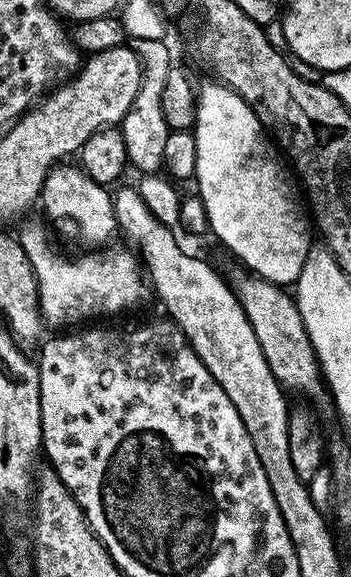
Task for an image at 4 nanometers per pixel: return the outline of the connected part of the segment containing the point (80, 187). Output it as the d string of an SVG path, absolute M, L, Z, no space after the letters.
M62 162L47 174L41 191L40 207L45 207L49 215L48 223L53 223L52 231L62 236L77 250L97 250L108 245L113 232L118 231L117 216L113 212L113 196L106 185L95 182L84 169L73 162Z

